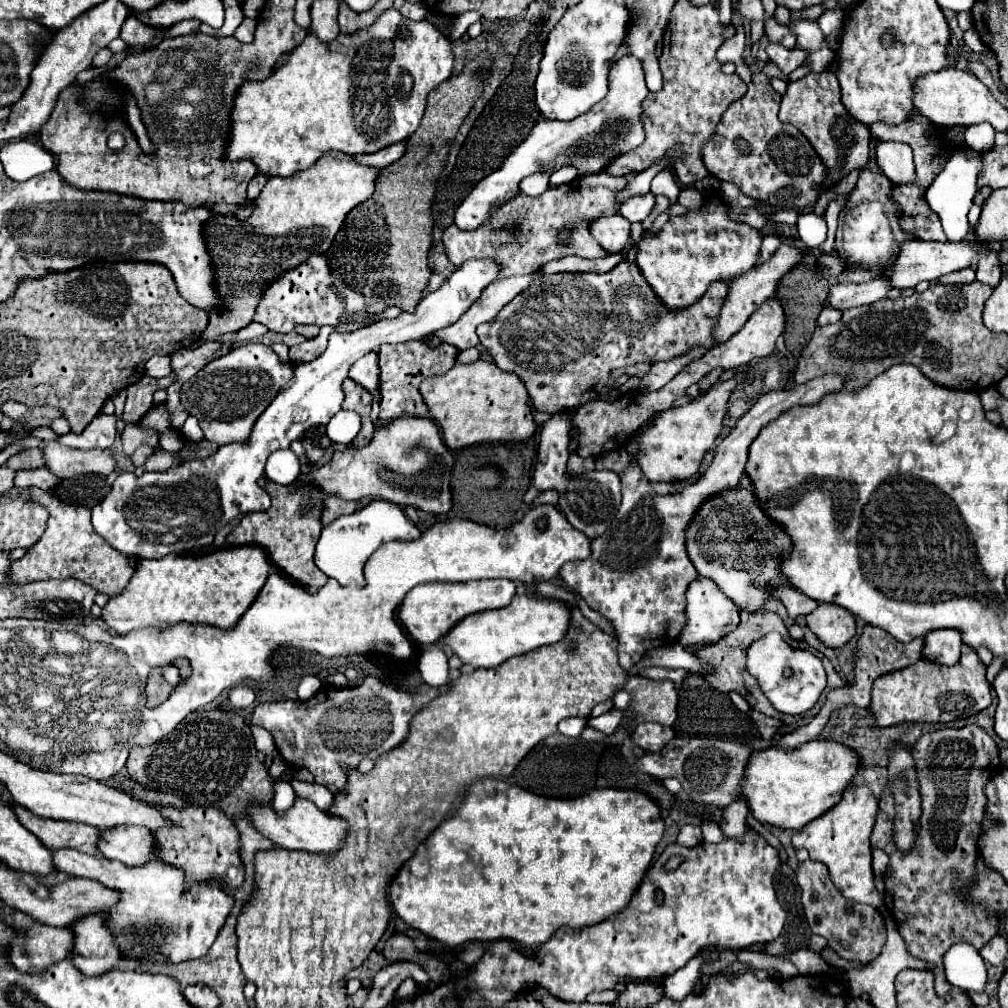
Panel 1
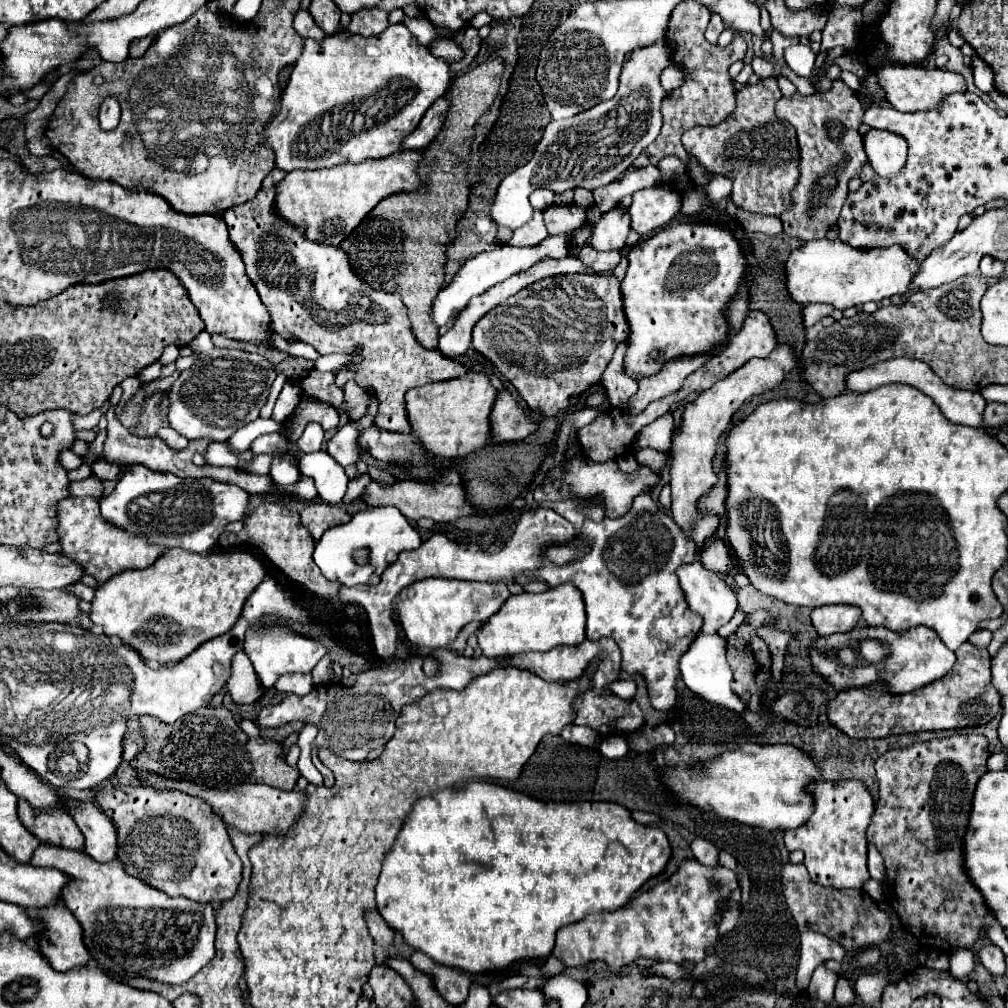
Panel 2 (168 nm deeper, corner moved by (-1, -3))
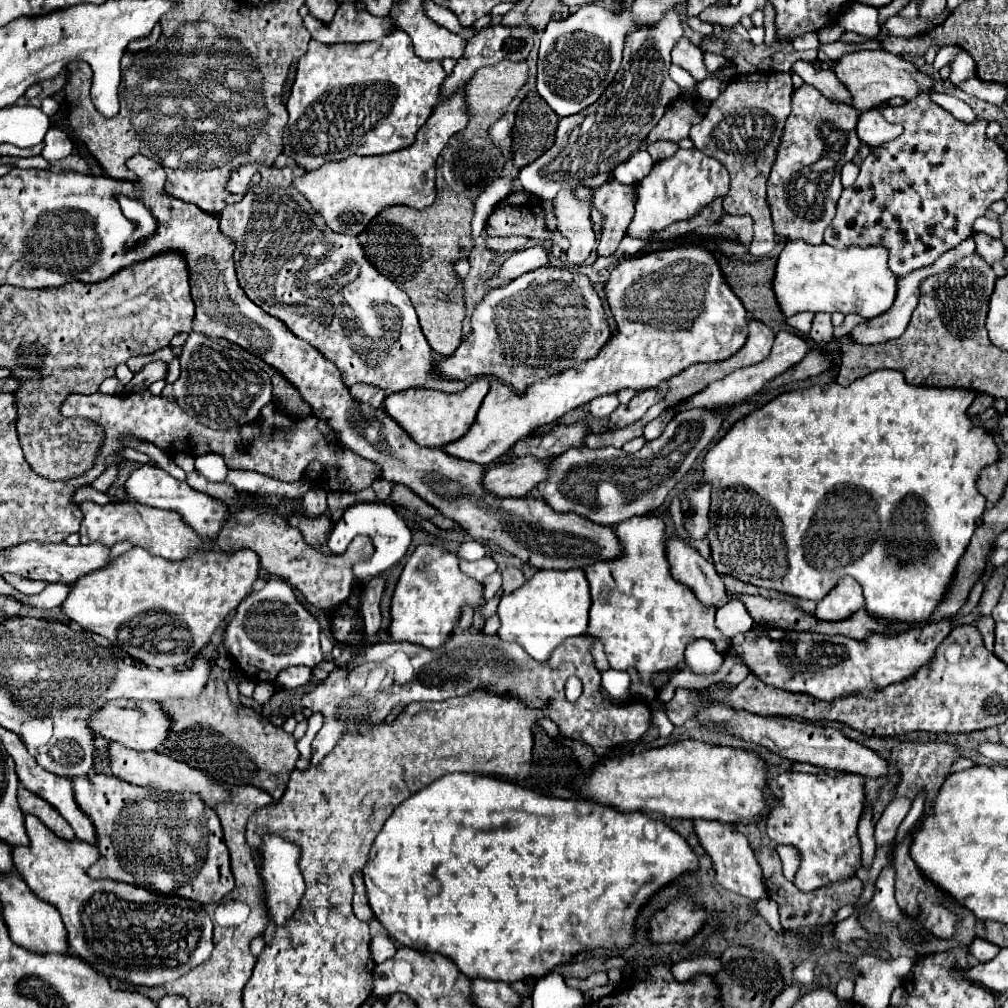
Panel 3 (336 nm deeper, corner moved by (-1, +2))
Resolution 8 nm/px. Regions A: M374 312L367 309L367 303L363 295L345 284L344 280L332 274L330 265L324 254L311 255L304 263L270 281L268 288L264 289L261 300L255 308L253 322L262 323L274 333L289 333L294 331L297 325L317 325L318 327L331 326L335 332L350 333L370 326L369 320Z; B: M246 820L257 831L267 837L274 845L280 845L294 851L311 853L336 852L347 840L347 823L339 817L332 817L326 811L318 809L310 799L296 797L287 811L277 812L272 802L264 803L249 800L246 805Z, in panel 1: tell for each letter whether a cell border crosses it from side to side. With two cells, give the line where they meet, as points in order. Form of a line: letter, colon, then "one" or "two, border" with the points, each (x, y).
A: one
B: one

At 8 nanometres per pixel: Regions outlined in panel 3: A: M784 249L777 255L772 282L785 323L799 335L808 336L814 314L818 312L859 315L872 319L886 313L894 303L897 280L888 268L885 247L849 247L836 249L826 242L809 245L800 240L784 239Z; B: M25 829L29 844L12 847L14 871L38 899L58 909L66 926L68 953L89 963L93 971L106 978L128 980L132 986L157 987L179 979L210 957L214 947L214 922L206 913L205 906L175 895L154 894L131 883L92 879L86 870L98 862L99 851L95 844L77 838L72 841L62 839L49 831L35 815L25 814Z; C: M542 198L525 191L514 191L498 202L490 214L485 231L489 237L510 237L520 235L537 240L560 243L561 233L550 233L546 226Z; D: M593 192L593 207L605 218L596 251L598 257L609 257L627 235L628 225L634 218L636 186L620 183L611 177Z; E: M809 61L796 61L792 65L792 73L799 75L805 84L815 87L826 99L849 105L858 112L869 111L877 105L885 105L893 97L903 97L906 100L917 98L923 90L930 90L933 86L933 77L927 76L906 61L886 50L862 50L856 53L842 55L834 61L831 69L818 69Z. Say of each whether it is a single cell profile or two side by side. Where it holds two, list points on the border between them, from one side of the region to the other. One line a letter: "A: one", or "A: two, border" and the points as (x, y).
A: two, border (815, 313), (800, 311), (786, 318)
B: one
C: one
D: one
E: two, border (831, 69), (835, 78), (849, 93), (851, 105)

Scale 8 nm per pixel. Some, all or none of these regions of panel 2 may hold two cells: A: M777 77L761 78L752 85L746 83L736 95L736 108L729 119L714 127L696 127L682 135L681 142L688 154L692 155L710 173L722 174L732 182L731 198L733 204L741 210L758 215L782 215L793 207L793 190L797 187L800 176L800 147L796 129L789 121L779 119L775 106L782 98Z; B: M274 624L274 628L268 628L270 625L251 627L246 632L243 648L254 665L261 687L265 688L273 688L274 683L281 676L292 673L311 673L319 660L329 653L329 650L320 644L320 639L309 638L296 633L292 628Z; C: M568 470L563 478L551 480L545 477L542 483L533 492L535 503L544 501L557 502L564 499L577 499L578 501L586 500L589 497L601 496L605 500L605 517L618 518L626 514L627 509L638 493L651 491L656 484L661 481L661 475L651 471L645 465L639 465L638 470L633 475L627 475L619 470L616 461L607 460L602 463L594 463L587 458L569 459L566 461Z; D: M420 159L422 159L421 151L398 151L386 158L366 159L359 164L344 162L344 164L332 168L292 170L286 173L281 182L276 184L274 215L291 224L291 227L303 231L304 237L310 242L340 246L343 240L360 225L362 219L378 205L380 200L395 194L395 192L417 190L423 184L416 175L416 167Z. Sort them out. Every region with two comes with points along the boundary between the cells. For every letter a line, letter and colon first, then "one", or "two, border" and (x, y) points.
A: one
B: one
C: one
D: one

